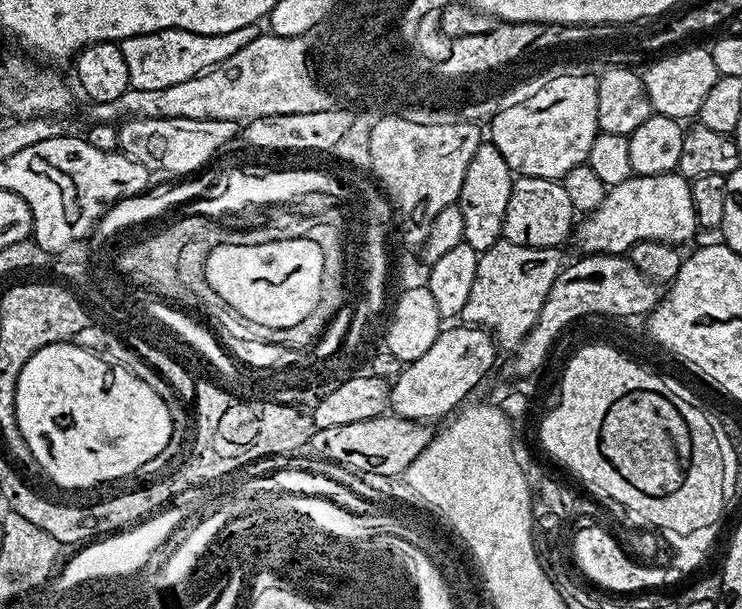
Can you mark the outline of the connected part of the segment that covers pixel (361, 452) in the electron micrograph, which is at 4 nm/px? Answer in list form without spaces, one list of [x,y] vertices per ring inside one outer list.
[[[385,414],[366,418],[366,422],[350,422],[346,426],[315,429],[308,444],[315,455],[338,462],[369,477],[399,477],[431,442],[434,432],[428,428],[431,427],[419,420],[407,420],[395,414]]]

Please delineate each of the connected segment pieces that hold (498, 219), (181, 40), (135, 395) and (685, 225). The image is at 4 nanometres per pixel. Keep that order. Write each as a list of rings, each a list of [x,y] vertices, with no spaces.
[[[490,142],[477,144],[466,166],[462,186],[458,190],[458,205],[462,212],[462,230],[464,231],[463,243],[470,245],[477,254],[494,246],[502,238],[506,202],[510,202],[513,179],[512,167],[493,144]]]
[[[256,24],[230,30],[230,34],[194,34],[190,30],[171,28],[131,36],[119,41],[119,46],[122,58],[126,60],[131,87],[138,90],[166,90],[166,86],[186,82],[226,62],[230,54],[238,54],[238,50],[242,50],[242,46],[246,46],[246,42],[253,40],[257,34]]]
[[[71,342],[46,346],[33,354],[26,366],[22,366],[22,374],[16,387],[16,417],[22,438],[26,438],[26,446],[35,458],[39,471],[44,471],[60,488],[92,488],[95,484],[108,484],[111,480],[132,476],[136,471],[139,473],[146,466],[146,462],[150,462],[150,458],[158,458],[158,454],[162,454],[172,433],[172,419],[170,410],[166,410],[166,402],[162,402],[162,398],[158,398],[158,394],[154,394],[154,390],[150,390],[150,386],[146,386],[142,378],[134,378],[134,374],[130,374],[122,366],[109,364]]]
[[[679,171],[649,176],[633,175],[626,182],[611,185],[602,202],[581,222],[574,232],[574,241],[584,254],[618,256],[627,254],[638,242],[657,240],[677,246],[698,232],[692,185]]]

